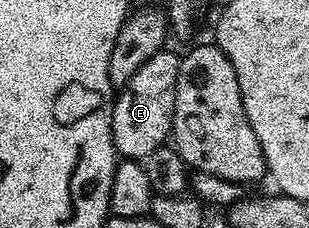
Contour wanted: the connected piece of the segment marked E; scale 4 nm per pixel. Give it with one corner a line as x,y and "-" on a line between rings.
165,50
142,62
138,74
119,89
112,106
112,137
117,153
126,160
143,162
154,150
165,147
172,135
174,94
178,82
180,56

